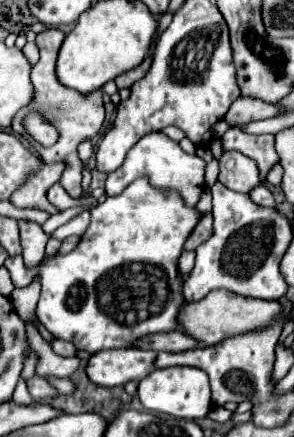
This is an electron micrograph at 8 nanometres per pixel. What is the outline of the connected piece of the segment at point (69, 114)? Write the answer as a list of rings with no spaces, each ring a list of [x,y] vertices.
[[[48,29],[36,37],[36,45],[40,47],[40,61],[32,67],[32,85],[36,89],[36,99],[28,109],[39,110],[46,121],[49,121],[58,131],[58,141],[50,147],[44,147],[40,143],[32,143],[34,149],[40,153],[44,163],[54,163],[54,161],[64,161],[66,169],[62,173],[62,187],[70,197],[82,197],[82,169],[84,163],[78,157],[78,145],[82,141],[92,139],[98,135],[102,123],[104,123],[104,105],[102,105],[102,91],[94,91],[90,95],[80,95],[78,91],[72,91],[64,85],[58,83],[56,79],[56,59],[58,59],[58,49],[64,41],[64,31],[62,29]]]

